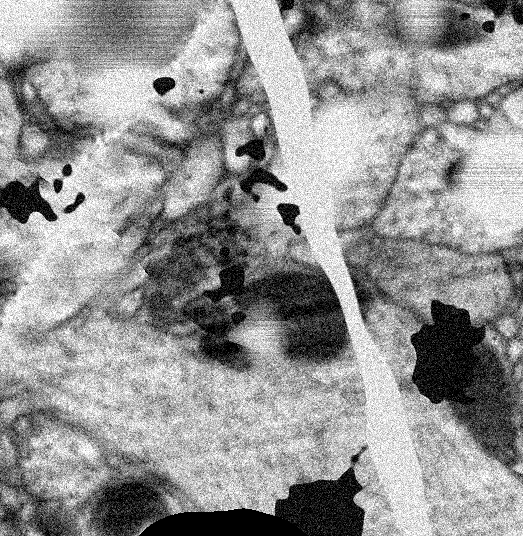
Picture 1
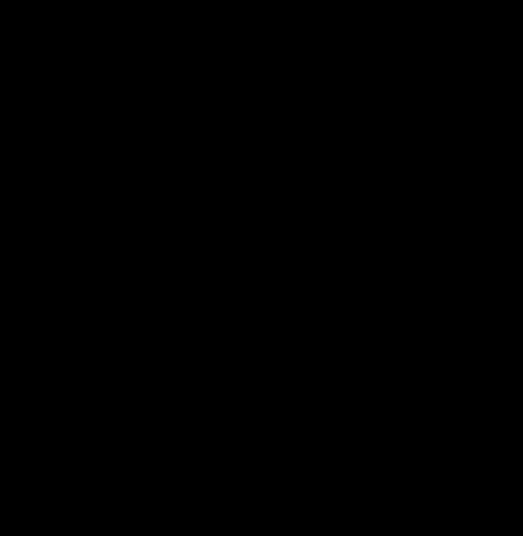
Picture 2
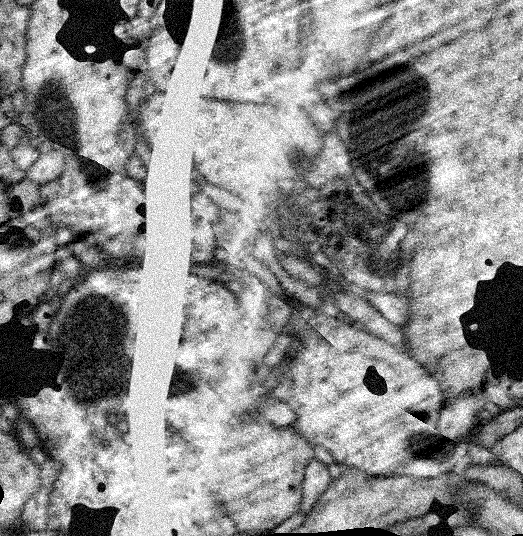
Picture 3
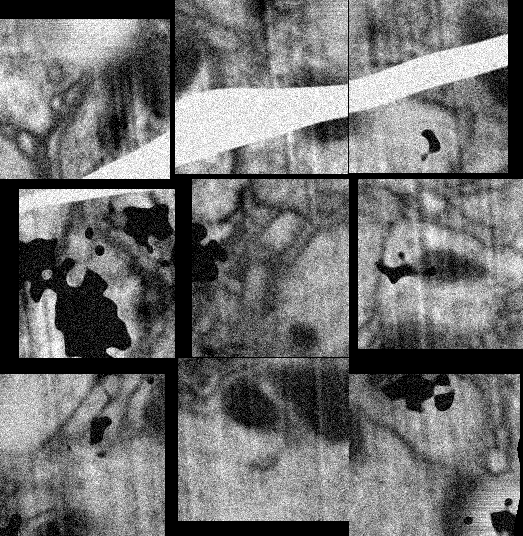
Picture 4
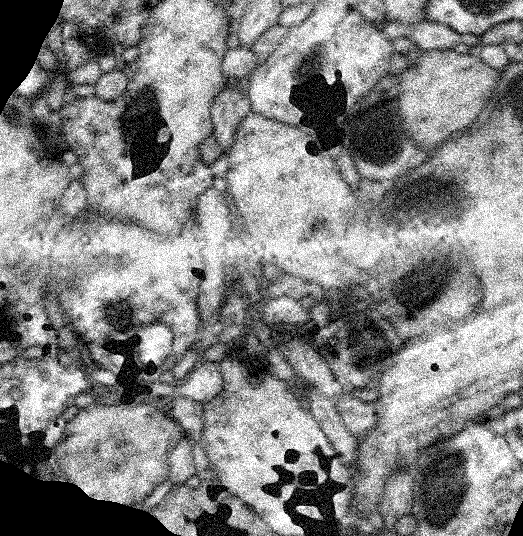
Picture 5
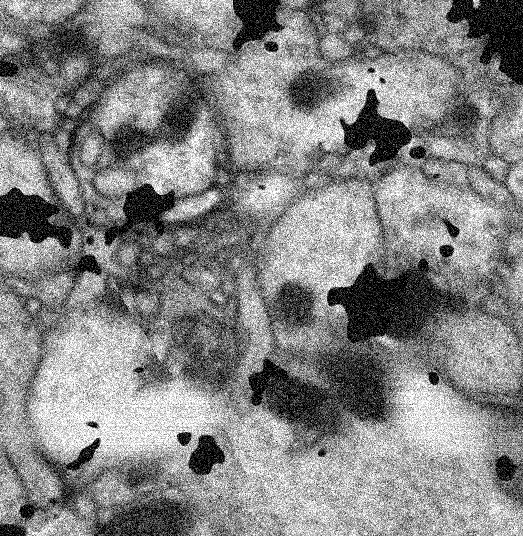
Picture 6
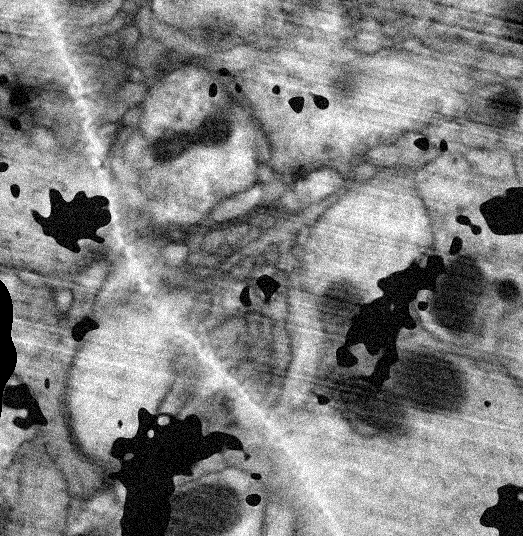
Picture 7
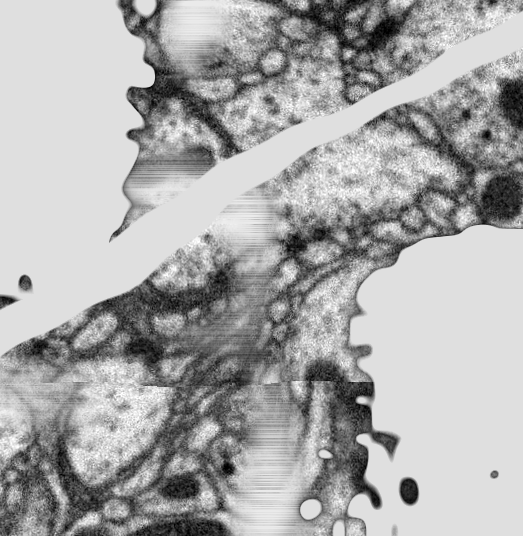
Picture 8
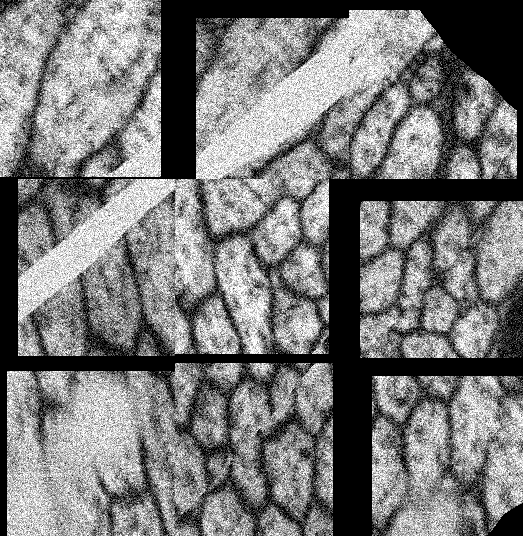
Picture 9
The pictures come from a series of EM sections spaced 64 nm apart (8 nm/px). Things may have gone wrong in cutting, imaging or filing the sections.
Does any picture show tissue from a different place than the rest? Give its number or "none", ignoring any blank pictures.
9

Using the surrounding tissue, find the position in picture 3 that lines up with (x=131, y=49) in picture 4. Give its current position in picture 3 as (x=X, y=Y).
(x=71, y=364)

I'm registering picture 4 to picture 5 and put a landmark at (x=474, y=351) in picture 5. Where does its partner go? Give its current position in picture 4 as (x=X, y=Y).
(x=212, y=481)

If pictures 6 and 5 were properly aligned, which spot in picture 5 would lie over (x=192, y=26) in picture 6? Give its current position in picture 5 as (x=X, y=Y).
(x=30, y=209)

